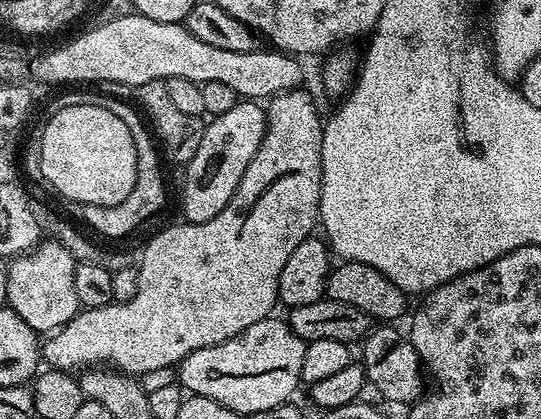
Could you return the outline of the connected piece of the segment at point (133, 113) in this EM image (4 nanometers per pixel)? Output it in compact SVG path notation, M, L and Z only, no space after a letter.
M113 95L100 96L99 101L103 109L115 113L127 129L131 129L131 141L135 141L135 153L137 154L137 176L135 177L135 189L131 189L131 197L114 207L96 207L95 205L84 205L83 213L85 219L101 235L109 239L121 239L129 235L140 223L145 223L165 203L165 179L161 176L162 156L159 154L158 144L143 118L142 112L132 102L124 103Z

